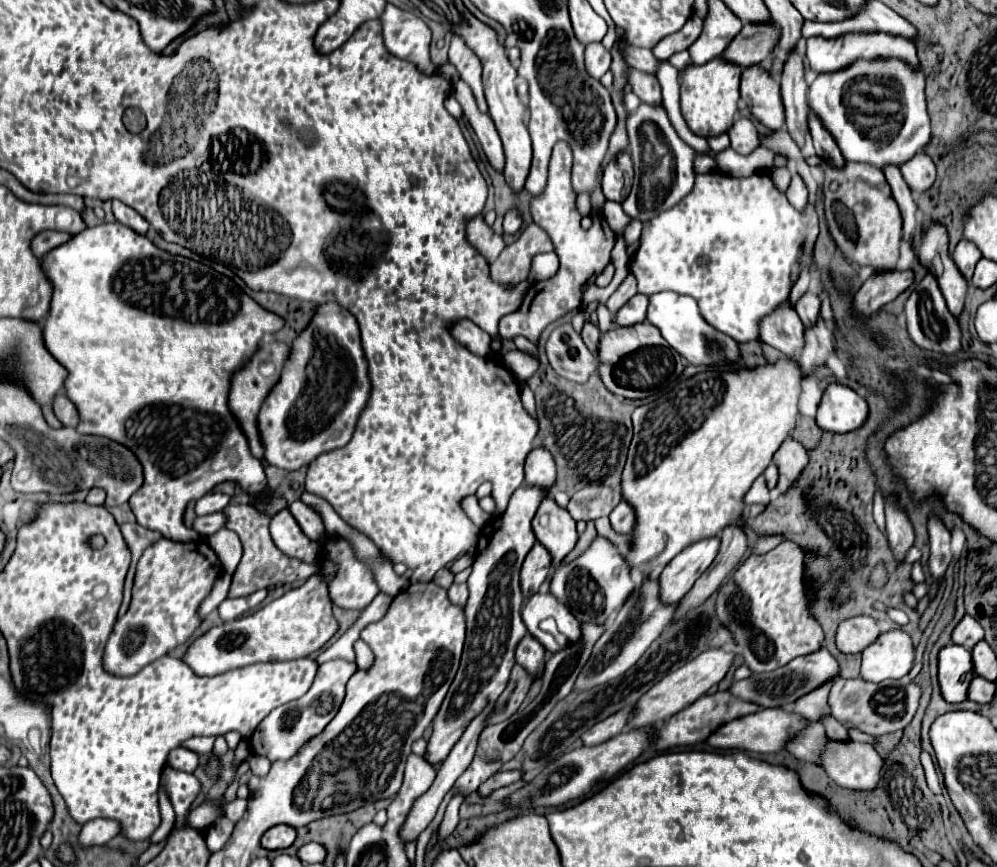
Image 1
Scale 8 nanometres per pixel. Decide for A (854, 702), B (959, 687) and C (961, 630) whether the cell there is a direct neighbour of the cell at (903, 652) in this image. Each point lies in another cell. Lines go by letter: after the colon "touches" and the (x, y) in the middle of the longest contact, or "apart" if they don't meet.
A: touches (877, 682)
B: apart
C: apart

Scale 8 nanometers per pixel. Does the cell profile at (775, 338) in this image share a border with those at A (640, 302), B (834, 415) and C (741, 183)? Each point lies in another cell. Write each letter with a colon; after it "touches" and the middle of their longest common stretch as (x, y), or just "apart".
A: apart
B: apart
C: touches (771, 313)

